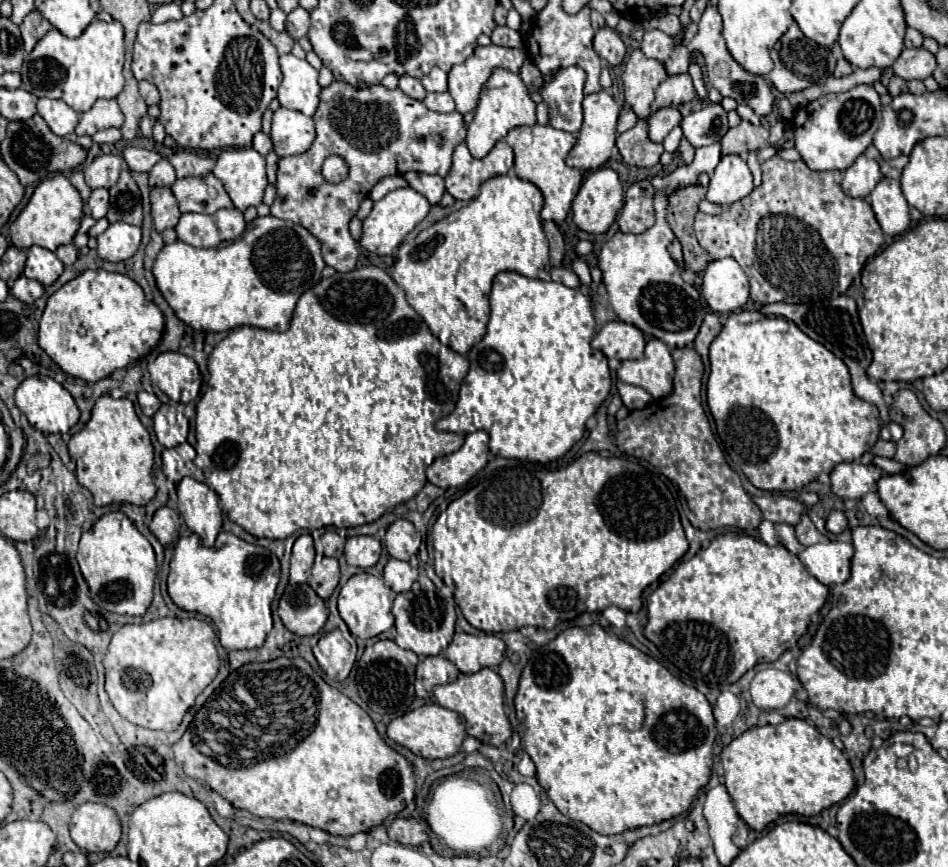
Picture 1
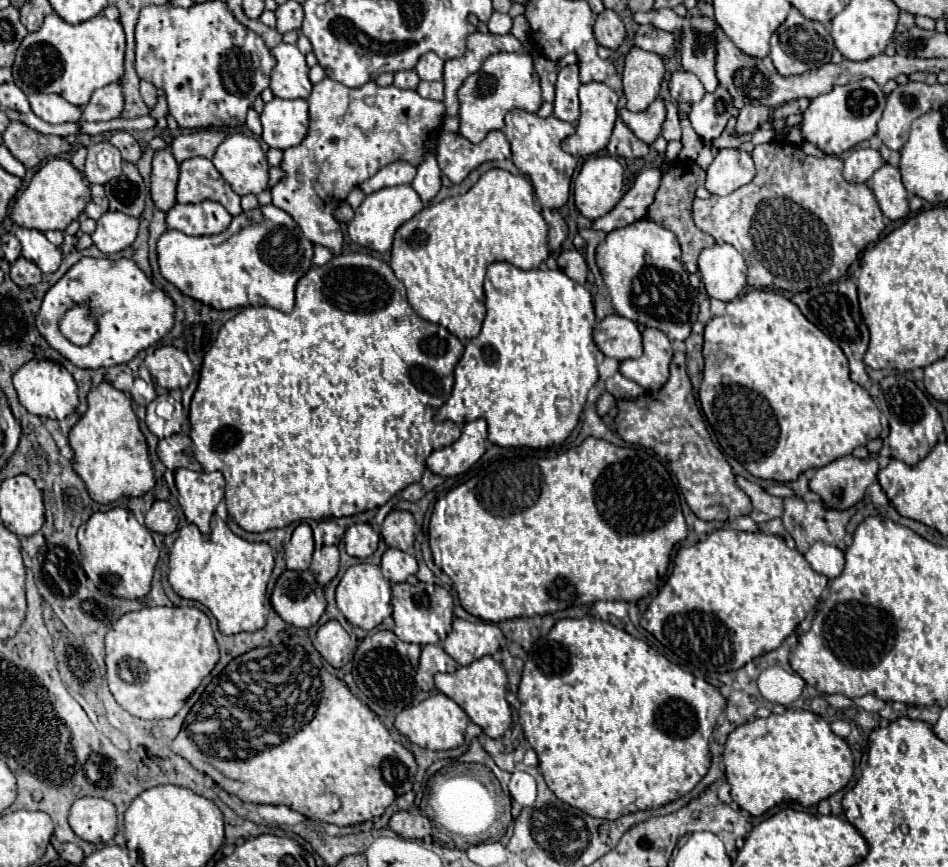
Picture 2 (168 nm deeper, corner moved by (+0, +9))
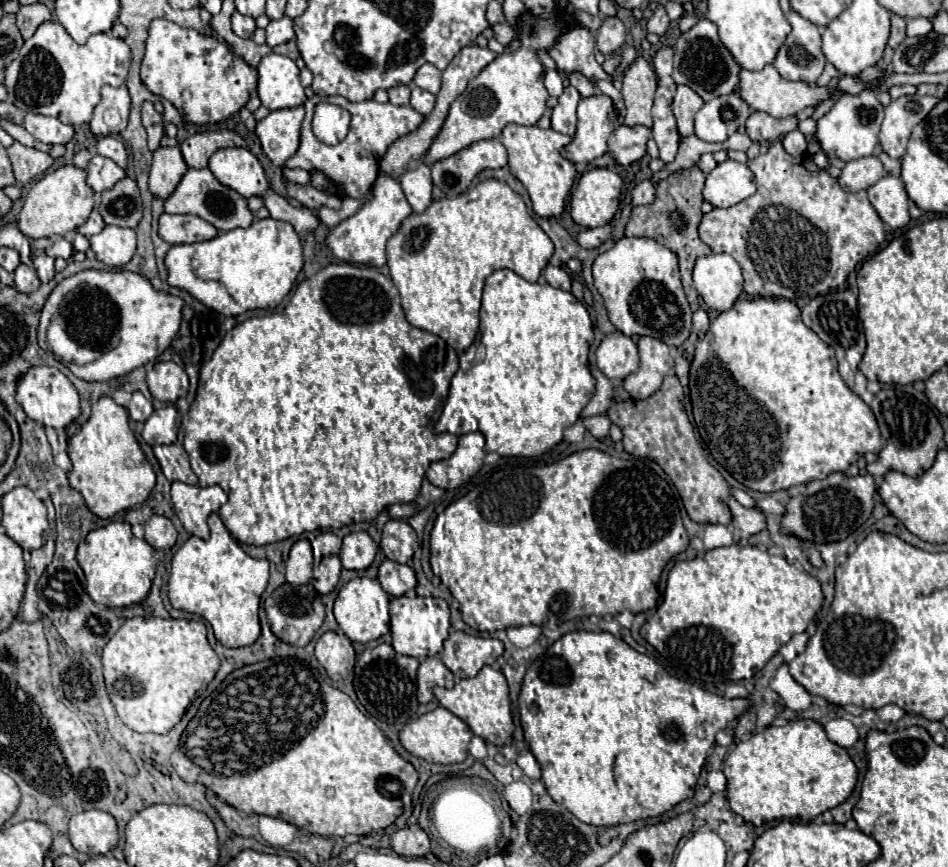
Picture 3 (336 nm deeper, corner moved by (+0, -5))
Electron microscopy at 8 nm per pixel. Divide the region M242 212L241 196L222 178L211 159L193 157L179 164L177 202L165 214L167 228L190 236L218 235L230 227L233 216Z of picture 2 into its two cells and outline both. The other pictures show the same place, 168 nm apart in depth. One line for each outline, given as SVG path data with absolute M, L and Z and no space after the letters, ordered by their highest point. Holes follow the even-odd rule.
M193 157L179 164L177 203L200 203L204 200L221 203L232 216L240 215L241 196L222 178L211 159Z
M217 201L200 203L177 203L166 212L169 229L182 231L190 236L218 235L232 224L233 216Z

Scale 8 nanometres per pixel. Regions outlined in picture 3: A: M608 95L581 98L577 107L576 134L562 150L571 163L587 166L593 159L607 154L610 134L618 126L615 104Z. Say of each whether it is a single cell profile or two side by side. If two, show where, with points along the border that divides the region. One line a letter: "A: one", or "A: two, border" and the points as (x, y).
A: one

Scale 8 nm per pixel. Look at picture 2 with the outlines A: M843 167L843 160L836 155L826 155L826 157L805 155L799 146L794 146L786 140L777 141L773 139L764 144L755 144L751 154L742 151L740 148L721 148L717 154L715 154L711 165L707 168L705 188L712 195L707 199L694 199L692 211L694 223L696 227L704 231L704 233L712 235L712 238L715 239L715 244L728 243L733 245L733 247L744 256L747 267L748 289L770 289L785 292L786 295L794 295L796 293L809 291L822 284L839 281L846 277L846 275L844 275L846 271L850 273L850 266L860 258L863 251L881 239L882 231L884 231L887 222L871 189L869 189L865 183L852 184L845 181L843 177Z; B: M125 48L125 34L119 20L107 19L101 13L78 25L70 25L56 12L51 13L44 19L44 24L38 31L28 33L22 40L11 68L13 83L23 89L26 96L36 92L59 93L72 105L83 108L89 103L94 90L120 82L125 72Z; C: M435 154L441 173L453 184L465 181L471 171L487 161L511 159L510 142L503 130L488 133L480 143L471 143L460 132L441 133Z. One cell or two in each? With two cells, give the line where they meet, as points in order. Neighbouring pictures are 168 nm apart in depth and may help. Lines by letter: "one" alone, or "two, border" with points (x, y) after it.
A: two, border (751, 154), (755, 171), (753, 177), (728, 194), (712, 195)
B: one
C: one

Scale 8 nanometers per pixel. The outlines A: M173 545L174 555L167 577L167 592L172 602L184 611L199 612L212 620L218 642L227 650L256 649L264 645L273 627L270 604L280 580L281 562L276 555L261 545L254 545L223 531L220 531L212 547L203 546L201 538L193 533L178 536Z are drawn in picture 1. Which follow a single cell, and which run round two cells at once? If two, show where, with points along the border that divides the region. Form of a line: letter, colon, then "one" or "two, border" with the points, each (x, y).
A: one

